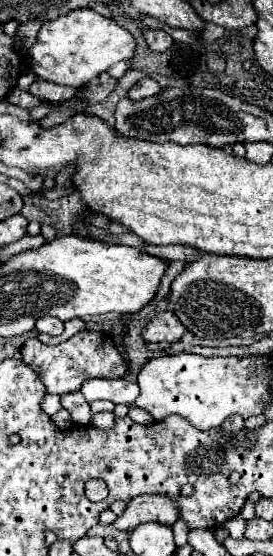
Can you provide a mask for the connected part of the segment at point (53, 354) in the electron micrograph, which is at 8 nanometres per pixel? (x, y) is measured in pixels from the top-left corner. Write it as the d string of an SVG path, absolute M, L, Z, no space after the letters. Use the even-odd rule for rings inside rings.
M81 330L57 346L47 346L47 344L41 344L37 338L29 338L21 346L19 352L21 352L21 360L41 376L47 388L47 394L75 392L81 388L85 380L91 380L91 378L118 379L127 372L127 366L123 358L119 356L117 348L113 346L113 342L109 340L109 336L105 336L103 332L95 332L95 330Z

